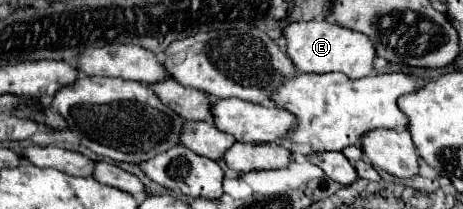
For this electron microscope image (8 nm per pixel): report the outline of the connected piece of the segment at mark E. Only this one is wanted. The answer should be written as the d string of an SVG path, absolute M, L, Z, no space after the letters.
M312 19L312 21L300 21L290 23L282 29L282 37L286 39L286 53L290 61L294 63L296 71L300 73L330 73L340 71L352 79L362 79L374 71L372 61L376 57L376 51L370 43L370 39L362 33L350 31L340 27L332 19Z

